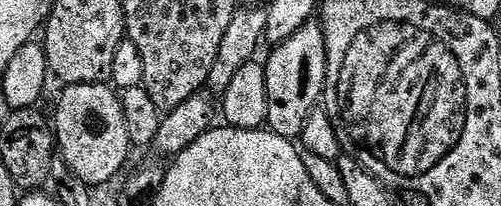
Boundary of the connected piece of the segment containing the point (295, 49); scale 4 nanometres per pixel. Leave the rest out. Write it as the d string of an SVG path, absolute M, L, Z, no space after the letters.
M321 22L305 23L288 41L273 48L270 60L264 66L267 79L268 113L266 122L269 130L291 141L297 140L306 122L323 102L326 81L325 33Z

